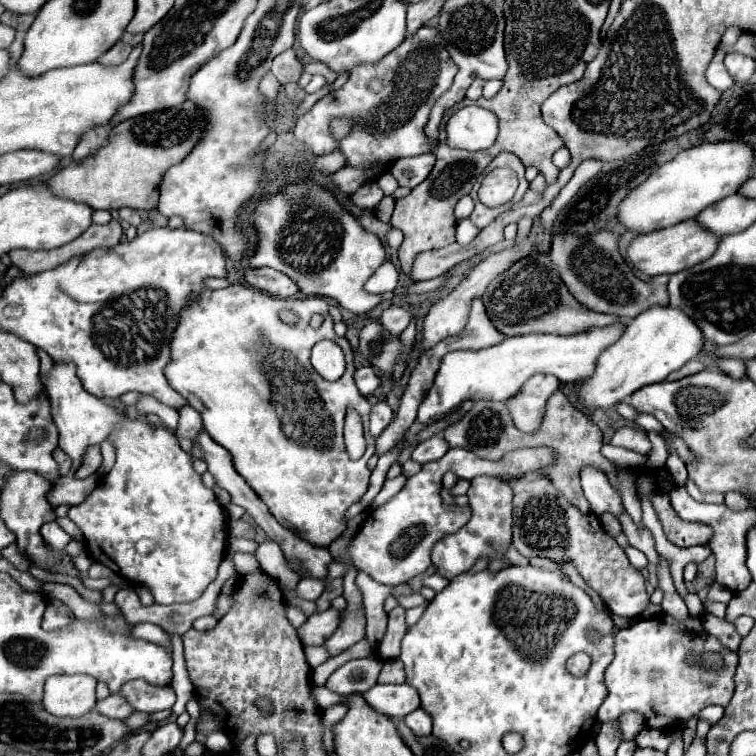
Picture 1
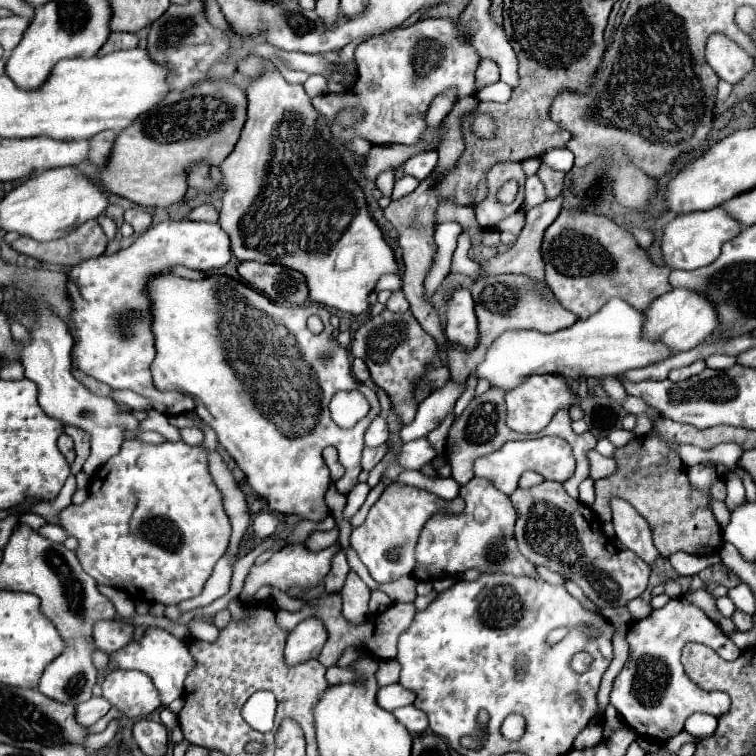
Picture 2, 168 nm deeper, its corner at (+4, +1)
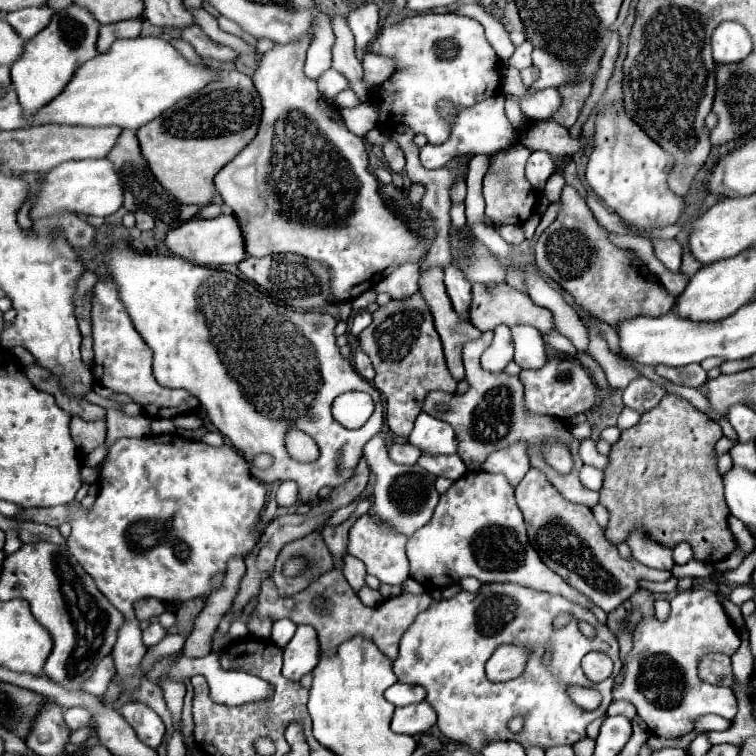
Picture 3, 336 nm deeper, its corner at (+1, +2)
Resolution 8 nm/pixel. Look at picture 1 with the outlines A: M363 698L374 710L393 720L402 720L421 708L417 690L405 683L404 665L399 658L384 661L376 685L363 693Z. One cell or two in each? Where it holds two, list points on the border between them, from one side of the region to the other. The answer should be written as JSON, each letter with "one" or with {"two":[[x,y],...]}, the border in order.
{"A":{"two":[[377,683],[391,683],[404,683]]}}

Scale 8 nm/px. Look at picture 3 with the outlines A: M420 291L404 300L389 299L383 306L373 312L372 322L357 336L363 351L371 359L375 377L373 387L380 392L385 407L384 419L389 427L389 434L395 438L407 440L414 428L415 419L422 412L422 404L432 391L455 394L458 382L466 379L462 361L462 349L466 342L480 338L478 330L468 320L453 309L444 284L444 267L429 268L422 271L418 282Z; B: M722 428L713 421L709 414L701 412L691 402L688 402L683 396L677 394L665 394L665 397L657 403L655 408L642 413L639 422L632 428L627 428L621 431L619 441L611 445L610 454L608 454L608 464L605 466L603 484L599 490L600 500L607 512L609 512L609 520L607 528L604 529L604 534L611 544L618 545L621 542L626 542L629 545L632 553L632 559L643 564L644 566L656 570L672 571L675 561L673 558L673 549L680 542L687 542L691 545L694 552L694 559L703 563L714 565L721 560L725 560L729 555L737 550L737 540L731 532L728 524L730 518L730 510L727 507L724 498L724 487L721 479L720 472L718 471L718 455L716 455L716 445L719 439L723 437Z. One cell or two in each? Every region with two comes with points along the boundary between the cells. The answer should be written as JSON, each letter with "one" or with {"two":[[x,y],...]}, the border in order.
{"A":{"two":[[420,290],[439,336],[447,369],[457,382]]},"B":{"two":[[626,541],[626,538],[633,531],[641,530],[649,538],[671,549]]}}

